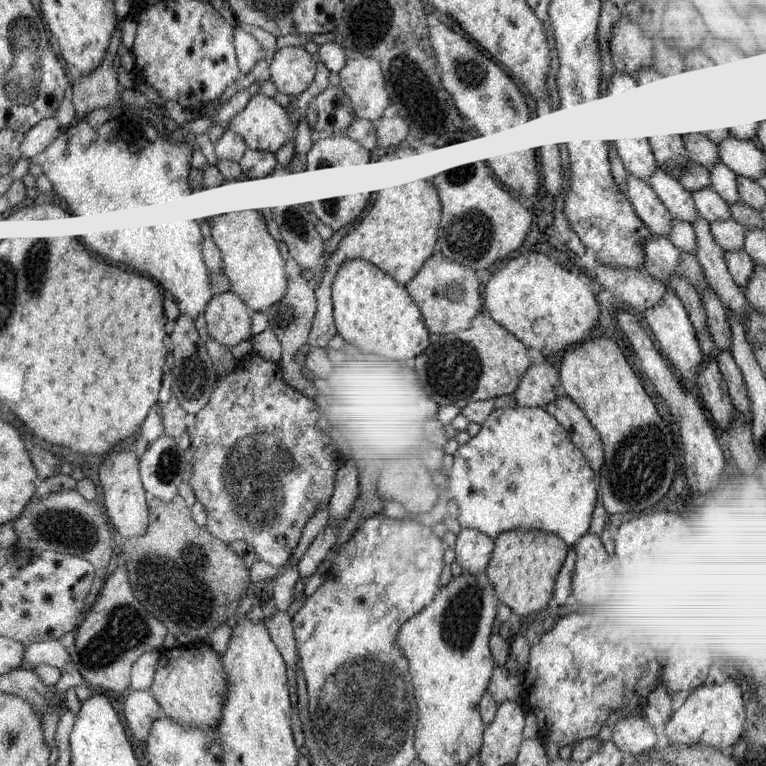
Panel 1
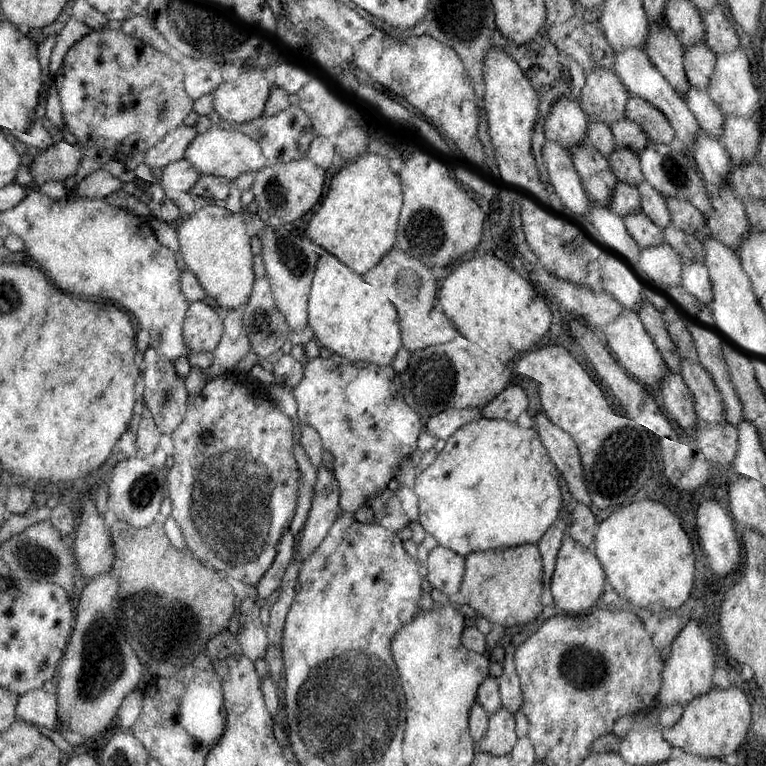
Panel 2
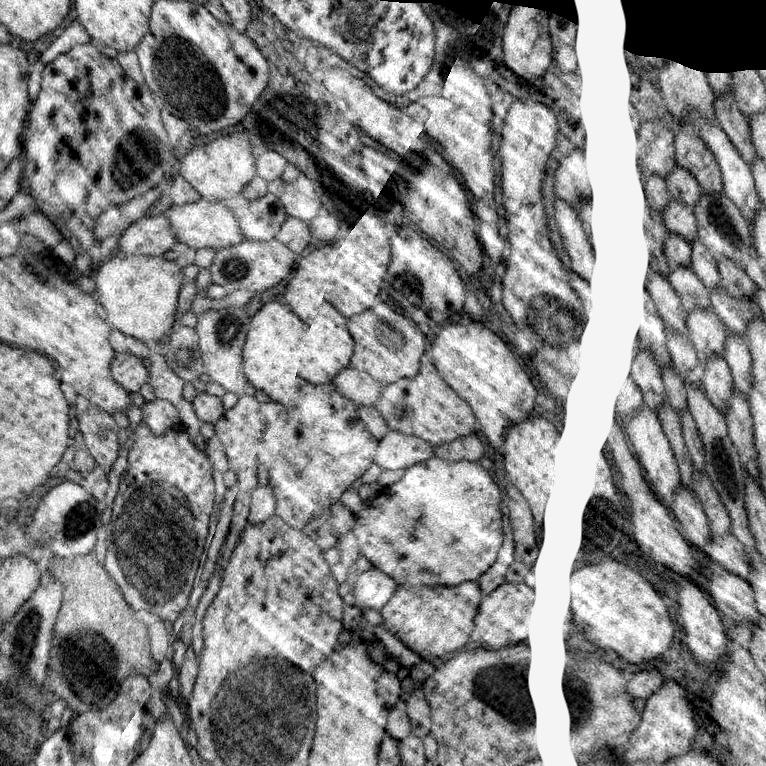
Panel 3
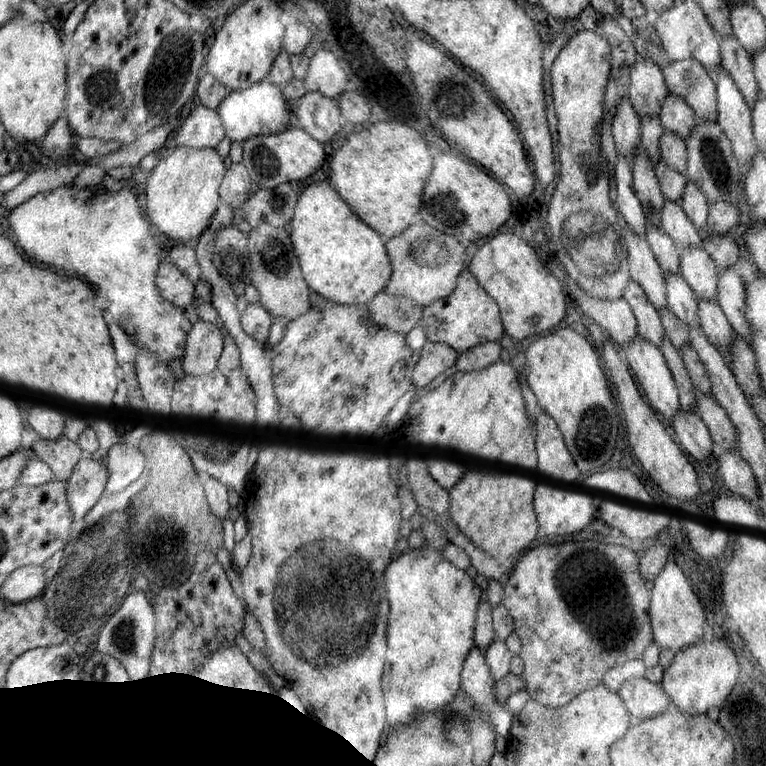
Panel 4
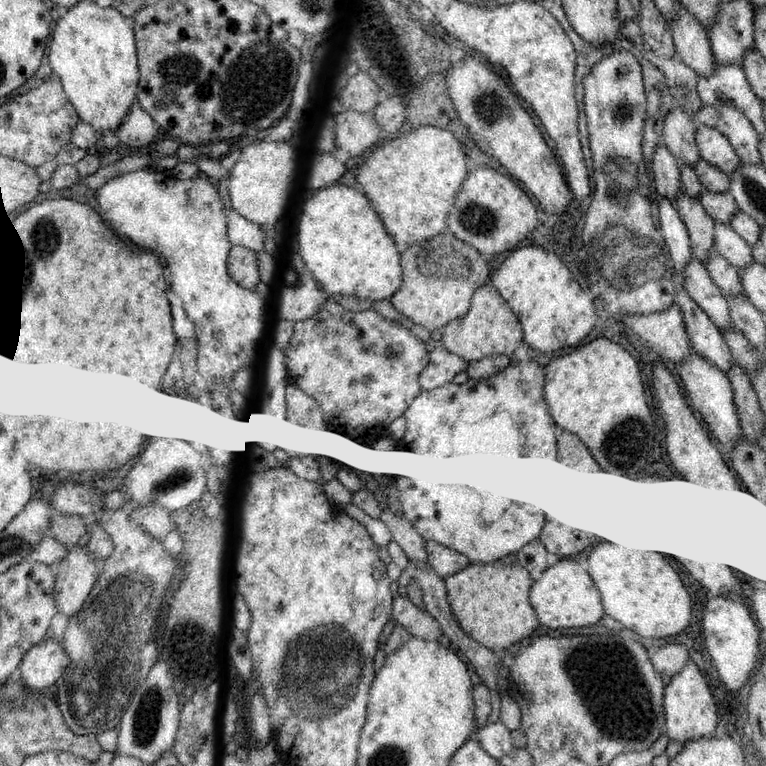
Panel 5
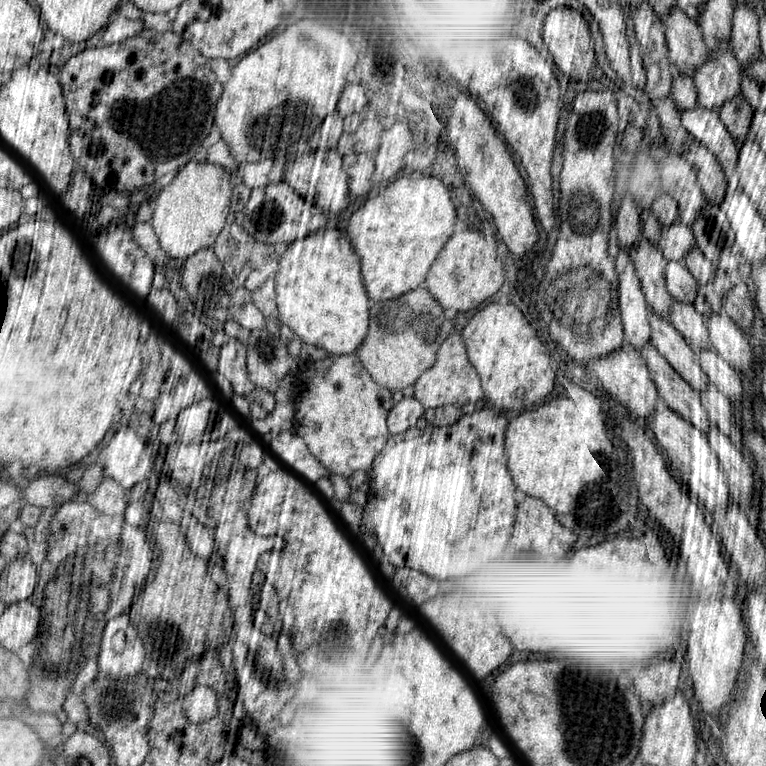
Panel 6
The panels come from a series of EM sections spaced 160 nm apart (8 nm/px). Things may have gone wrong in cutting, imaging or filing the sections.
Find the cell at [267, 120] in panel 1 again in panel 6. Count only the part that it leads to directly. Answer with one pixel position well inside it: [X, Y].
[319, 175]

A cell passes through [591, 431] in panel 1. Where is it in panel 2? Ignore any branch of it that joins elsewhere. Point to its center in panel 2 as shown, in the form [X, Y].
[562, 450]

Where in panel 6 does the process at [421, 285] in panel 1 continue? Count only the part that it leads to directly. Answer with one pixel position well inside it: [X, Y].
[404, 340]

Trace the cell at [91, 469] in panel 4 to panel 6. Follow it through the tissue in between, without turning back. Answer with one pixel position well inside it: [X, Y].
[20, 581]

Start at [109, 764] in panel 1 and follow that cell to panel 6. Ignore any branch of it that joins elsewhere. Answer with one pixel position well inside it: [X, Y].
[5, 751]

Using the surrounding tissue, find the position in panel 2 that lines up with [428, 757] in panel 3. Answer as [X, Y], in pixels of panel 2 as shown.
[523, 738]

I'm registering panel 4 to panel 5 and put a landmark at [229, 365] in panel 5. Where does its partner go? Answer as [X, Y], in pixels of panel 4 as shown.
[165, 382]

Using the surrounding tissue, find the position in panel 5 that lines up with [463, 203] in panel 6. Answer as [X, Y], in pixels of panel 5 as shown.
[484, 153]

